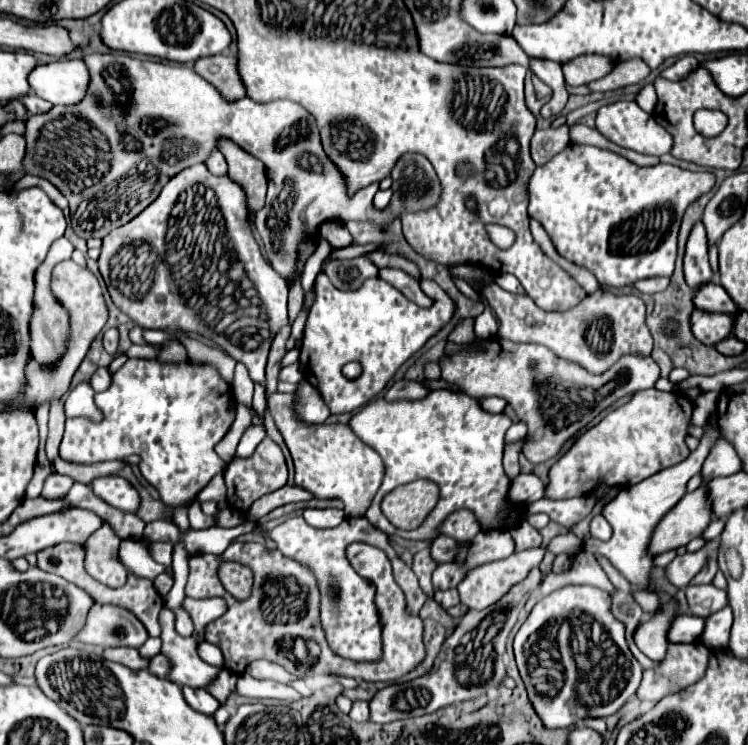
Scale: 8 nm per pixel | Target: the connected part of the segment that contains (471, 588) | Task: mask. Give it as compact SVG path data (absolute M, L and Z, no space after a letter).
M542 547L531 548L522 552L513 553L506 560L498 560L498 562L488 562L476 568L470 568L466 572L466 576L462 578L462 582L458 584L458 594L460 594L460 602L466 604L468 608L474 610L482 610L488 608L490 604L494 604L496 600L500 600L510 586L514 586L516 582L524 580L528 576L528 572L536 566L540 566L540 562L544 557L545 550Z

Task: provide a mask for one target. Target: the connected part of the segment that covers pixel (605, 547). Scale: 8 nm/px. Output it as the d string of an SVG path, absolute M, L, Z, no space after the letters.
M716 412L708 418L708 422L702 426L704 428L704 434L700 438L700 444L698 448L682 462L634 484L634 486L628 486L628 488L622 488L622 492L616 496L616 500L612 500L610 504L606 504L602 508L602 514L606 516L606 520L610 522L614 534L608 542L597 541L594 539L588 539L584 543L584 549L594 554L594 558L598 555L606 556L622 574L624 578L638 586L638 588L644 588L644 590L650 590L652 588L652 570L654 570L654 556L648 552L648 544L650 544L650 538L652 538L652 532L654 528L658 526L658 522L682 500L682 496L686 494L686 484L688 480L700 472L710 448L716 444L720 432L718 432L718 426L716 426Z

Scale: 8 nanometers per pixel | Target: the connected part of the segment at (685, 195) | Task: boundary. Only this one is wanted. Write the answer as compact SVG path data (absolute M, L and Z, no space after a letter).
M570 144L566 148L566 152L556 154L550 162L546 162L544 166L538 166L528 182L528 194L530 194L530 206L528 206L528 214L530 218L538 220L544 230L548 232L554 248L558 250L560 256L564 256L568 262L588 268L598 282L604 288L624 288L624 286L634 286L634 282L644 280L644 278L654 278L654 276L672 276L674 274L674 264L676 264L676 252L678 252L678 230L682 224L682 216L686 212L686 208L696 202L702 194L710 192L716 184L716 176L712 172L692 172L692 170L684 170L680 166L674 164L656 164L656 166L636 166L634 162L626 160L620 154L608 152L608 150L600 150L594 146L578 146L578 144Z

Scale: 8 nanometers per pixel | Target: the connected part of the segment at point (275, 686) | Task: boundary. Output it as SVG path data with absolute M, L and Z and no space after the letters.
M240 674L236 692L246 698L278 698L278 700L296 700L298 694L294 688L274 682L274 680L256 680L250 674Z

